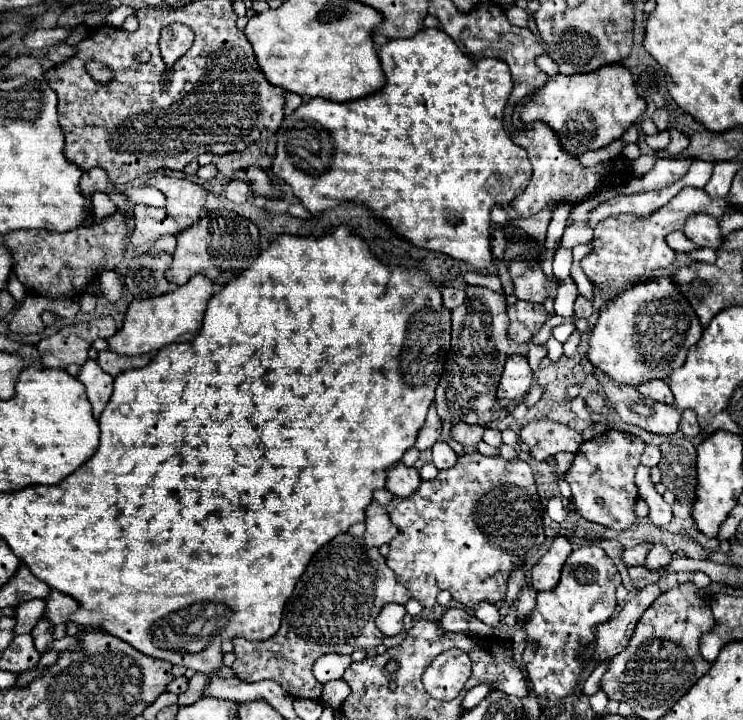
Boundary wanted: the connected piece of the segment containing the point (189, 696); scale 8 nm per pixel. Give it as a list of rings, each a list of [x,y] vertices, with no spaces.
[[[194,674],[188,682],[188,690],[178,698],[178,704],[192,704],[196,702],[202,694],[204,694],[204,688],[208,686],[208,678],[204,674]]]

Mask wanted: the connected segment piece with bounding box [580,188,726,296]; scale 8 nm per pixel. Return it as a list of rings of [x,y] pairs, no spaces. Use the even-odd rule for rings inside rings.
[[[684,188],[668,204],[664,204],[662,208],[654,210],[648,216],[634,216],[634,214],[610,216],[598,222],[598,226],[594,228],[594,238],[590,242],[592,252],[580,262],[580,266],[588,276],[588,280],[594,286],[598,286],[602,292],[610,296],[622,294],[634,284],[652,280],[654,272],[664,270],[674,262],[676,250],[672,250],[666,244],[666,236],[670,232],[682,230],[688,216],[706,212],[706,214],[714,214],[716,218],[722,218],[724,210],[726,210],[726,200],[710,198],[706,190],[700,188]]]

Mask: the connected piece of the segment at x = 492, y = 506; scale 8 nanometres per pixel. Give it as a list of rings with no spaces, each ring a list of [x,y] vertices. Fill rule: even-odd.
[[[474,452],[474,454],[464,454],[458,458],[458,462],[450,468],[450,470],[440,470],[438,476],[430,482],[422,482],[416,496],[410,496],[410,498],[404,498],[390,514],[390,520],[394,526],[398,526],[402,532],[400,536],[396,536],[392,542],[390,542],[390,554],[386,558],[388,562],[388,568],[392,568],[392,572],[396,574],[396,580],[400,584],[404,584],[412,598],[416,598],[424,608],[432,608],[436,604],[436,596],[438,592],[442,590],[448,590],[452,594],[452,598],[460,604],[464,604],[466,608],[474,608],[478,602],[482,600],[490,600],[490,602],[498,602],[504,594],[506,594],[506,580],[508,580],[508,574],[514,566],[518,566],[520,562],[528,562],[536,552],[538,548],[542,546],[544,542],[544,508],[542,508],[542,502],[540,502],[540,496],[536,492],[536,484],[534,484],[534,476],[532,476],[532,470],[526,462],[522,460],[514,460],[514,462],[508,462],[500,456],[484,456],[480,452]]]

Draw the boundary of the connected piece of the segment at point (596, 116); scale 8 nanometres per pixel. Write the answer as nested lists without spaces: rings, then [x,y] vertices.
[[[606,64],[588,74],[556,74],[540,90],[536,90],[528,104],[522,106],[520,120],[526,124],[536,120],[552,124],[568,152],[580,156],[588,150],[604,148],[612,140],[620,138],[644,114],[644,110],[646,102],[636,94],[630,70],[624,64]]]

